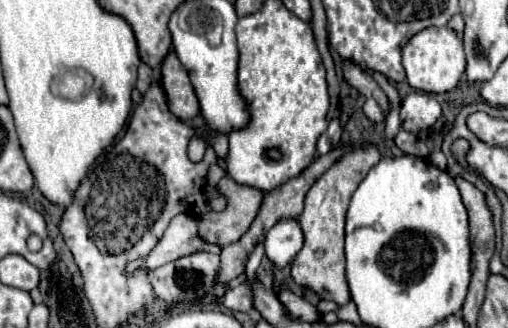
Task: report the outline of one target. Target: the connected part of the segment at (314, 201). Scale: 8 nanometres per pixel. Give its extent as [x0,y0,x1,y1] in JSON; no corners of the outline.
[291,147,379,307]

